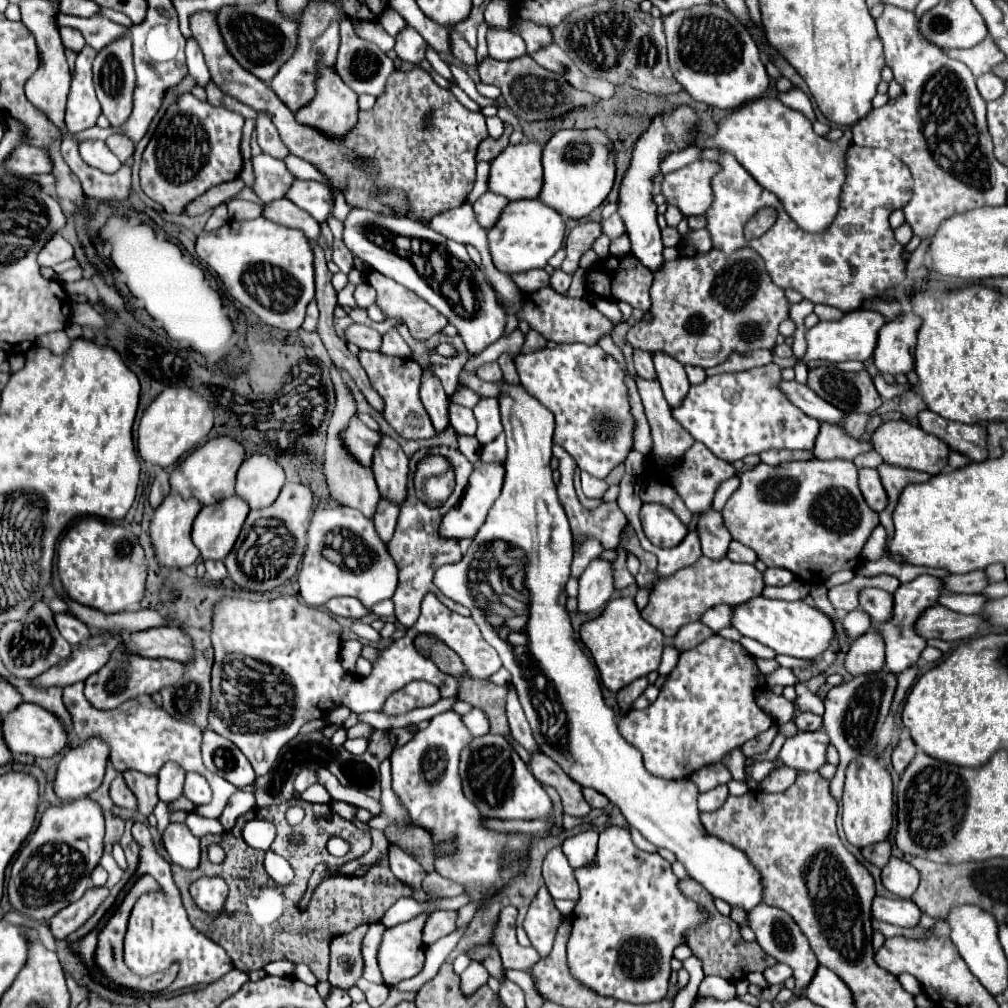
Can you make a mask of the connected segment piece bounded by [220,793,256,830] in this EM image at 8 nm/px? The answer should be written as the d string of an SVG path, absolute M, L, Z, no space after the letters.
M234 793L230 800L226 802L226 806L224 806L222 814L220 814L220 822L222 822L224 830L232 830L234 824L236 824L236 818L240 814L244 814L244 812L253 810L256 807L255 805L255 798L250 793L245 793L245 795L236 795Z

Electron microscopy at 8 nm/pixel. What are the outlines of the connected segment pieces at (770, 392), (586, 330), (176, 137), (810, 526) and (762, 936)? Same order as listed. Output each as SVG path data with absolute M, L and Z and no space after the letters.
M776 364L760 366L738 374L720 374L706 378L704 384L692 386L686 402L674 410L674 418L702 442L718 458L726 462L742 460L748 454L760 454L766 450L812 450L820 422L802 414L796 406L790 406L782 394L778 394L780 368Z
M540 288L536 292L522 292L522 306L516 312L518 320L524 320L530 324L530 330L536 330L542 334L546 340L552 340L556 344L588 344L594 346L598 344L600 338L610 336L614 332L614 324L602 316L588 300L584 298L562 298L558 292L552 288Z
M192 94L180 96L178 102L168 108L166 116L158 124L142 156L140 182L142 182L144 194L150 196L154 202L158 202L166 214L184 214L186 206L196 198L200 198L206 190L238 178L242 170L242 156L240 156L242 126L244 126L244 118L240 114L234 114L232 110L214 108L208 102L196 100Z
M816 458L782 466L758 464L742 472L738 490L722 508L722 518L732 538L752 548L768 568L786 568L806 584L824 584L838 570L856 570L862 548L878 526L878 514L866 506L858 490L858 468L850 460L822 462Z
M758 906L758 910L754 910L754 914L748 914L748 926L754 930L758 944L762 946L762 950L766 950L766 954L774 956L778 962L788 964L794 970L794 996L800 996L802 990L812 982L816 968L818 968L818 960L814 958L814 952L810 950L810 944L806 942L806 938L802 938L802 932L798 930L798 926L794 926L794 920L790 918L790 914L786 914L784 910L772 908L772 906Z

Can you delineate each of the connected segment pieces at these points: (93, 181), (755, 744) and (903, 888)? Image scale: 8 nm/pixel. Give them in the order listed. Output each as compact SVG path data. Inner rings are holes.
M62 130L62 158L70 170L80 178L82 190L90 198L124 200L130 192L130 166L122 166L116 174L102 174L98 168L88 166L78 154L78 142Z
M772 726L770 730L766 730L766 734L760 734L758 738L754 738L754 740L750 740L750 742L746 742L740 750L742 750L742 754L744 756L754 756L754 754L760 754L760 752L766 752L768 750L768 746L772 744L772 740L774 740L774 736L776 736L776 726Z
M891 857L881 871L881 880L885 888L900 898L910 898L920 882L920 872L906 860Z

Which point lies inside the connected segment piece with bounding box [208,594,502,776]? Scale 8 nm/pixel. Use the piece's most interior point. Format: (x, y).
(275, 667)

